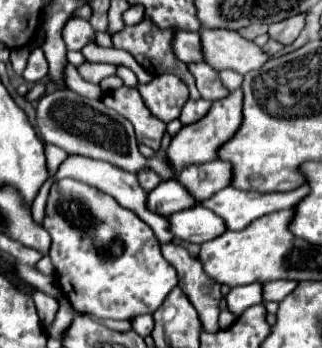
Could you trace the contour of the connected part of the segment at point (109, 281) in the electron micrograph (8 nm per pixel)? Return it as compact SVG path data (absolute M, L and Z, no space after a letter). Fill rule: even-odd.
M73 178L55 182L47 198L43 228L51 234L49 256L63 294L81 314L133 320L139 314L153 314L177 286L177 272L161 256L153 230L119 206L113 196L93 186Z

